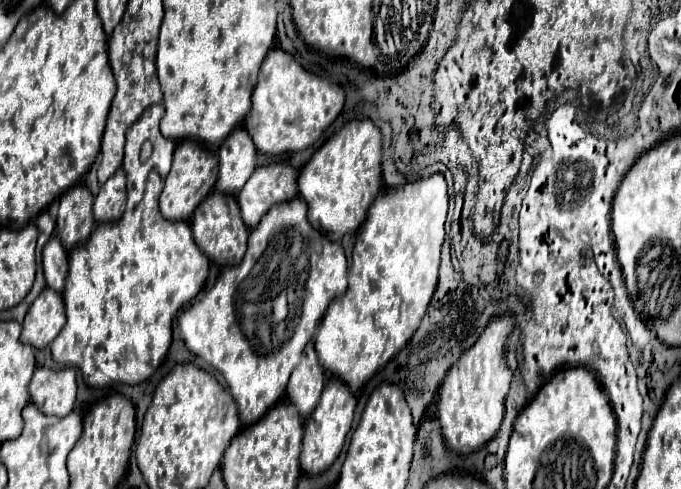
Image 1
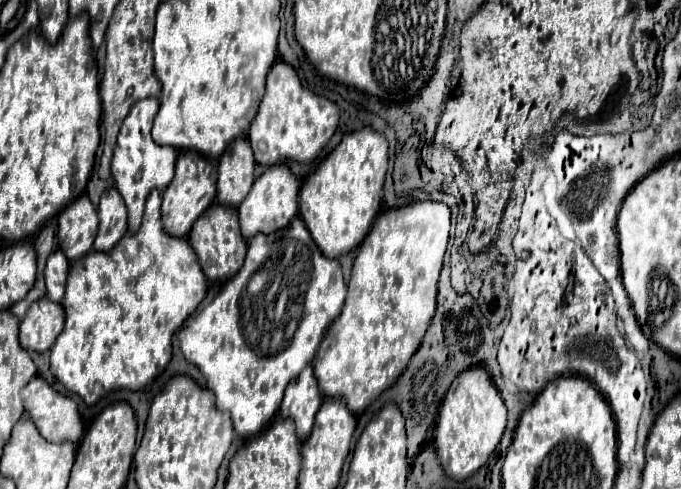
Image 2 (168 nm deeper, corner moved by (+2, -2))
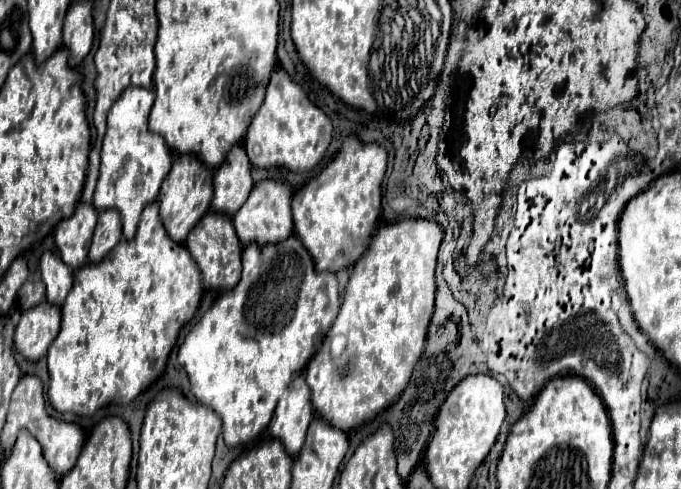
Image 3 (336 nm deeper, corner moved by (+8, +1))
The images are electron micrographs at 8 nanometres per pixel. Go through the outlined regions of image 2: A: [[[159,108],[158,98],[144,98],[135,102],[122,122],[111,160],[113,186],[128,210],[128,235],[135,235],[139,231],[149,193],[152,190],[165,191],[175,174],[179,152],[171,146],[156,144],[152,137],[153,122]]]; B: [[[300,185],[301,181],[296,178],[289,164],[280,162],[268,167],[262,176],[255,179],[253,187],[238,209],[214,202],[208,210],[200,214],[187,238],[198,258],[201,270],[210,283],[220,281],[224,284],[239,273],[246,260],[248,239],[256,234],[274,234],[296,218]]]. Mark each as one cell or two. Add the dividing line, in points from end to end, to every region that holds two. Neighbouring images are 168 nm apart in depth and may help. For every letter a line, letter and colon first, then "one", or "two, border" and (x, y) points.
A: one
B: two, border (238, 209), (239, 230), (247, 239)

